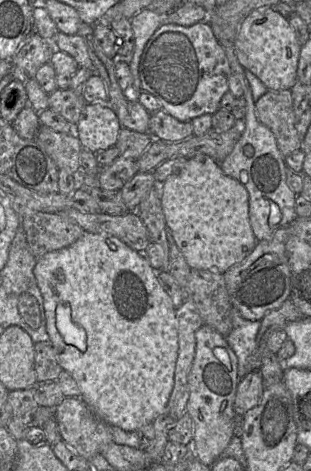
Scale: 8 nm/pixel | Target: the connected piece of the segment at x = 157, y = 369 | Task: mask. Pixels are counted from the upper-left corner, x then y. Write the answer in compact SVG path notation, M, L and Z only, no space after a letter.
M85 232L71 246L38 258L34 276L43 296L46 330L57 361L76 380L80 398L109 426L137 431L152 424L173 389L178 331L176 308L145 255L117 237Z

